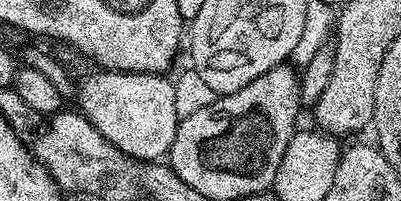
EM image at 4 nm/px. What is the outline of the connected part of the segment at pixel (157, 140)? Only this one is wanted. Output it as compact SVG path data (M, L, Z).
M130 70L97 73L101 74L89 74L76 83L75 102L80 113L126 158L135 158L138 162L164 159L175 140L179 121L174 83L165 74L140 74Z

